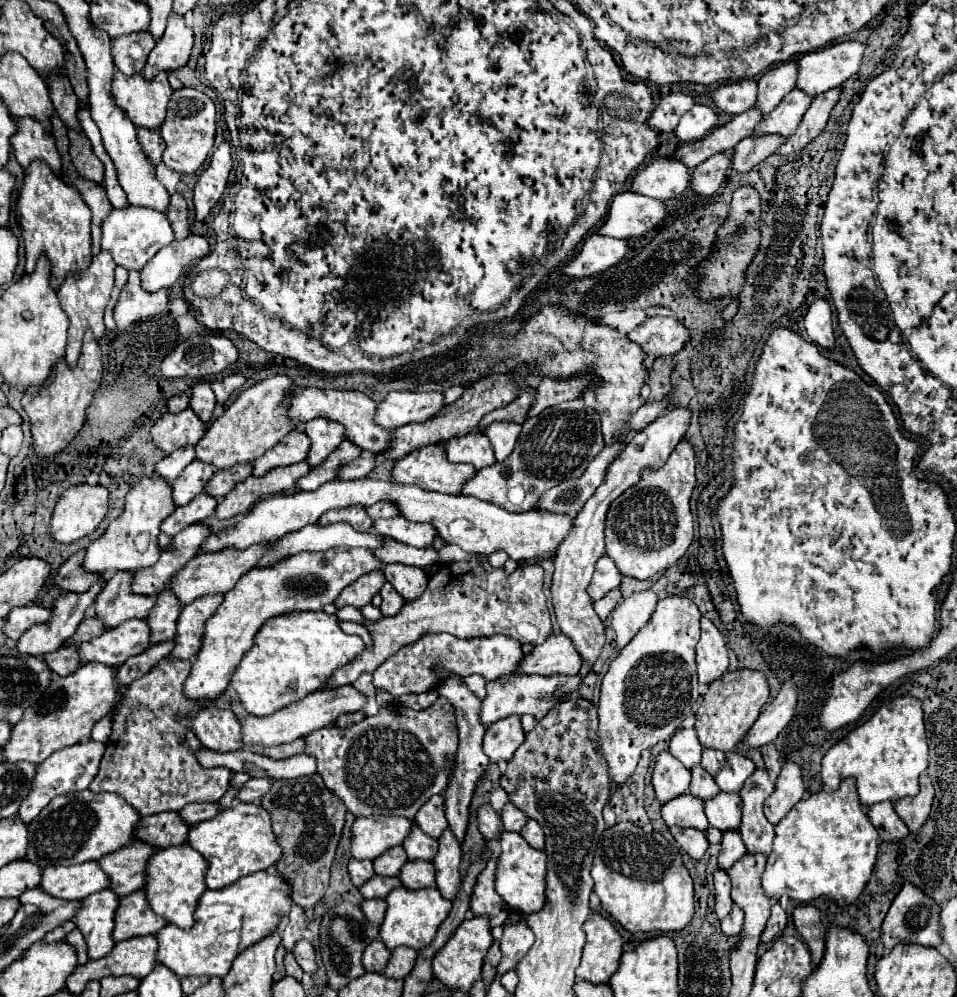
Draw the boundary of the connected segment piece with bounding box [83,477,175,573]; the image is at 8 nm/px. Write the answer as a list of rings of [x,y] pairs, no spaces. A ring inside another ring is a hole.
[[[159,477],[141,479],[127,493],[123,513],[115,521],[111,521],[105,533],[87,547],[83,569],[89,573],[107,573],[107,571],[113,573],[113,571],[139,571],[143,567],[151,567],[153,563],[157,563],[161,553],[161,547],[157,545],[159,523],[173,511],[175,505],[171,499],[171,485]]]

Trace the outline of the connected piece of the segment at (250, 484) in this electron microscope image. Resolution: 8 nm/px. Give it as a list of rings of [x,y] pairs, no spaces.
[[[303,461],[291,467],[275,467],[263,477],[247,477],[243,483],[237,483],[237,487],[233,487],[233,491],[229,491],[223,499],[219,499],[219,507],[215,509],[217,519],[243,515],[259,501],[259,497],[263,499],[293,489],[297,485],[297,479],[307,475],[307,471],[309,465]]]

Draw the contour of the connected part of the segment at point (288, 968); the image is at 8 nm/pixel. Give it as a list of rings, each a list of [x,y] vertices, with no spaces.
[[[287,953],[287,955],[285,955],[285,961],[283,961],[283,965],[285,965],[285,973],[287,973],[289,977],[293,977],[293,979],[301,981],[303,969],[297,965],[297,961],[293,959],[293,955],[291,955],[291,953]]]

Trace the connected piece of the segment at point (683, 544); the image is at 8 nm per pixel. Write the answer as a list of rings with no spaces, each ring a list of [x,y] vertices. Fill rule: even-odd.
[[[681,441],[679,447],[669,455],[667,463],[659,471],[645,471],[643,479],[629,487],[623,495],[619,495],[607,513],[607,527],[605,527],[605,543],[607,555],[615,561],[621,575],[629,575],[635,579],[649,579],[655,573],[661,573],[675,565],[677,559],[685,555],[693,541],[693,515],[689,509],[691,493],[695,489],[695,453],[689,441]]]

